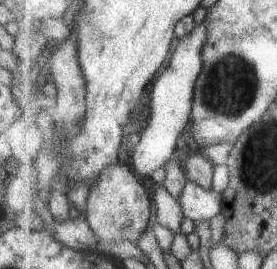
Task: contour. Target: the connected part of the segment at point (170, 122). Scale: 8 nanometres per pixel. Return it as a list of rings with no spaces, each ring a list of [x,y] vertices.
[[[205,22],[199,25],[191,36],[178,40],[172,58],[148,90],[151,107],[148,125],[132,156],[133,164],[141,176],[151,177],[159,168],[165,168],[175,156],[181,134],[192,127],[197,84],[205,70],[203,50],[207,40],[209,30]]]

